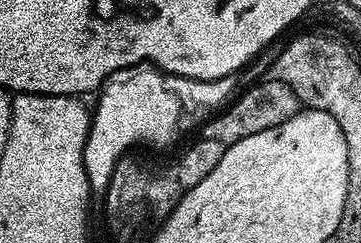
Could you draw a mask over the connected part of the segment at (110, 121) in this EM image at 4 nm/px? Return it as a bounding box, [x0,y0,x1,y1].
[84,47,276,197]

